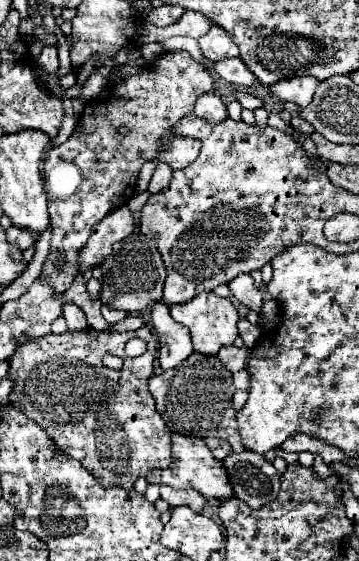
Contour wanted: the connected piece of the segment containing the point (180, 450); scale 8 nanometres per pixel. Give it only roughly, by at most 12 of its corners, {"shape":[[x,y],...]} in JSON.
{"shape":[[171,435],[171,467],[149,483],[233,497],[223,465],[199,437]]}

